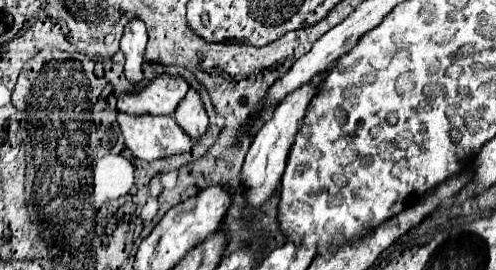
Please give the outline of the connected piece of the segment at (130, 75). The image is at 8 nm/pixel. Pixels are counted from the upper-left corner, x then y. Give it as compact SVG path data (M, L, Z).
M130 18L126 28L124 28L124 36L120 40L120 50L126 58L126 78L130 82L140 82L142 80L142 62L144 62L144 48L148 42L148 32L146 32L146 24L140 18Z

